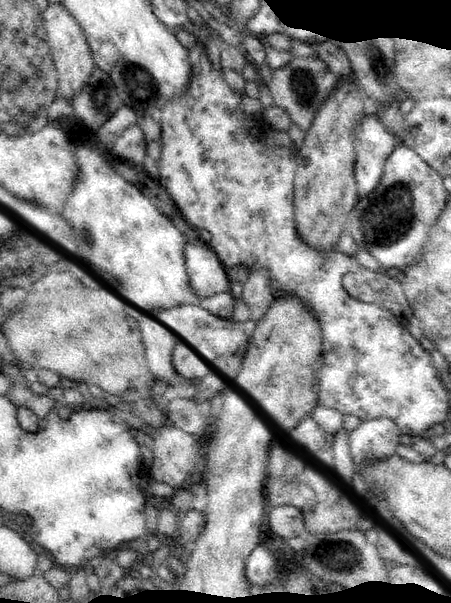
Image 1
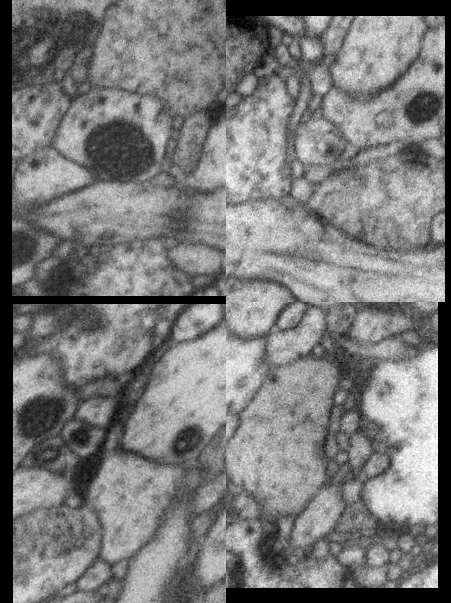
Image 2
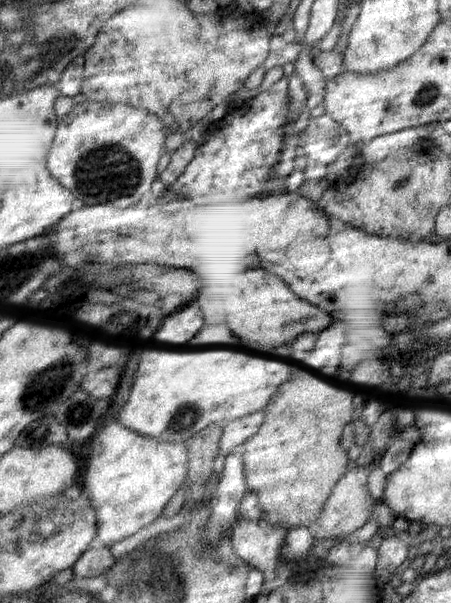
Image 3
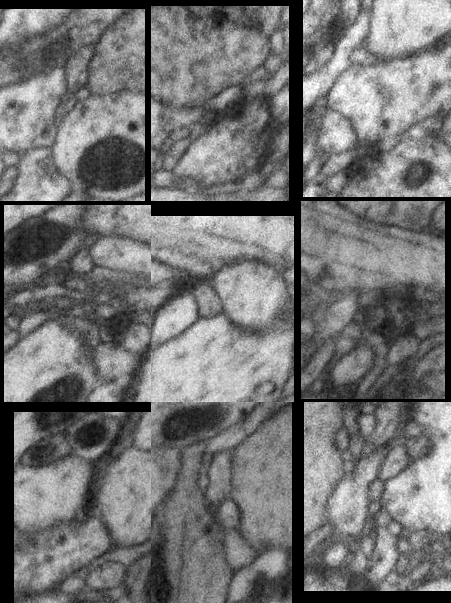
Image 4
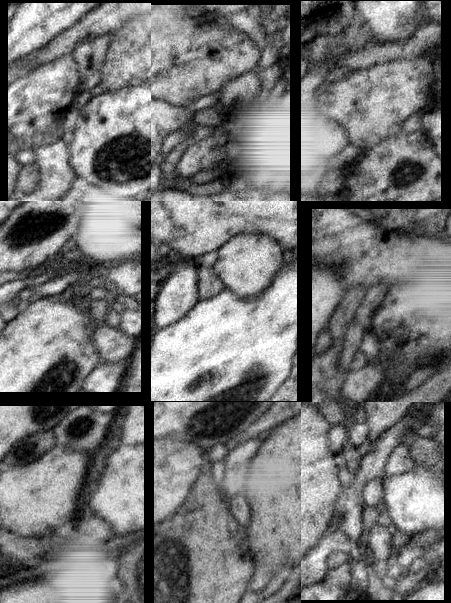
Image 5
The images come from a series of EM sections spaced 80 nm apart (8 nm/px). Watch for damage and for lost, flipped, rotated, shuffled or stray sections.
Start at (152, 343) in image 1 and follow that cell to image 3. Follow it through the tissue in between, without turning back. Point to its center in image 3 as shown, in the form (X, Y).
(326, 361)

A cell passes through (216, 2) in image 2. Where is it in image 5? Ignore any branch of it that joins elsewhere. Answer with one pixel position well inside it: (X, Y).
(168, 55)

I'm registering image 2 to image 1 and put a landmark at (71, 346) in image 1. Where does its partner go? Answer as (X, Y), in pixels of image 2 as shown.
(295, 436)

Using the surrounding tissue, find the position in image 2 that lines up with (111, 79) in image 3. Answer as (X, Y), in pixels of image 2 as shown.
(125, 62)

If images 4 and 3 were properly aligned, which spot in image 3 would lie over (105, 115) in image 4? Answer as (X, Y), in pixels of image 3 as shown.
(103, 122)

